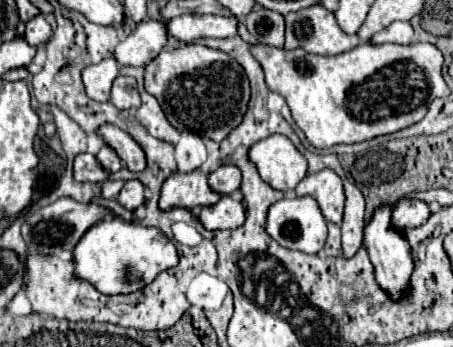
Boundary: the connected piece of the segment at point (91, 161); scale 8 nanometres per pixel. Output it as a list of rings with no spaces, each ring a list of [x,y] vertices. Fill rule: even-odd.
[[[78,153],[74,157],[74,179],[80,183],[102,183],[106,179],[106,171],[98,165],[96,157],[90,153]]]

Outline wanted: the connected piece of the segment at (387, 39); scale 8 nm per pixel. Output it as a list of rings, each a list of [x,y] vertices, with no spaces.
[[[394,21],[392,25],[388,25],[386,29],[382,29],[380,33],[376,33],[370,43],[372,45],[382,45],[382,43],[396,43],[396,45],[408,45],[412,39],[414,31],[410,27],[408,21]]]

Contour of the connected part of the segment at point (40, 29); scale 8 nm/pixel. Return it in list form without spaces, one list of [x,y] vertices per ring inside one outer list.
[[[38,15],[26,23],[26,35],[24,37],[32,47],[42,47],[50,41],[52,27],[46,23],[44,15]]]

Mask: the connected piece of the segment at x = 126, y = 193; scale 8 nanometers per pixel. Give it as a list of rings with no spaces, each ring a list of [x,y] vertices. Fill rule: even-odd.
[[[138,179],[126,181],[116,199],[118,199],[118,203],[124,205],[126,209],[134,211],[136,207],[140,207],[140,205],[144,203],[144,185],[142,185]]]

